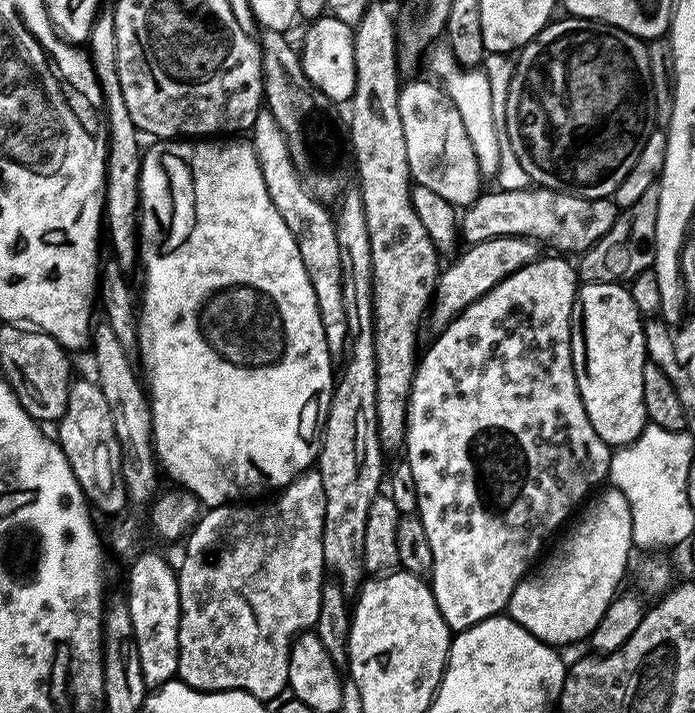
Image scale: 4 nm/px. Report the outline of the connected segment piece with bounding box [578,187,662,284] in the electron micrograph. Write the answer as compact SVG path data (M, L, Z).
M659 187L646 190L634 206L617 211L614 226L594 246L578 256L578 276L585 284L618 284L631 282L640 272L649 271L656 263L658 206L662 195Z

